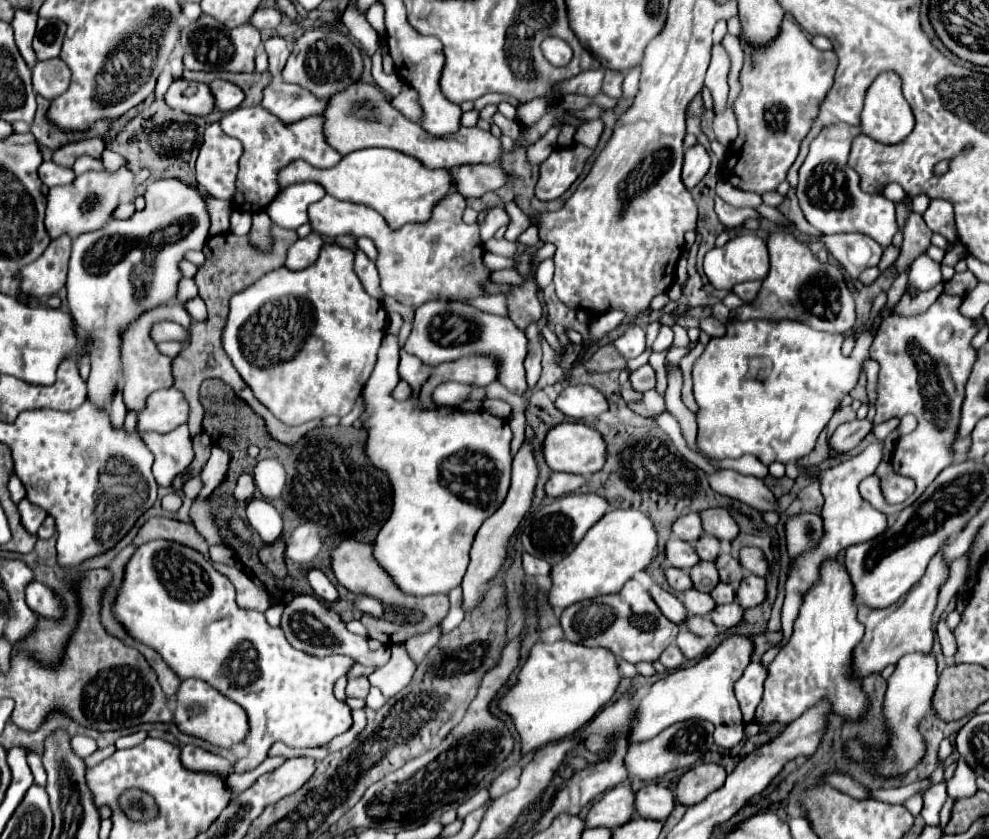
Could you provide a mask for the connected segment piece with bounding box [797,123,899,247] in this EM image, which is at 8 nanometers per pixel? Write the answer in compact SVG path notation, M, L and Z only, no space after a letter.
M835 123L825 127L813 139L811 151L799 169L799 185L797 185L799 205L807 221L823 235L859 231L873 237L879 245L887 247L891 245L895 233L899 231L895 219L895 203L879 195L867 195L861 189L859 175L851 171L851 167L847 165L851 141L855 135L859 135L859 127L847 123Z

